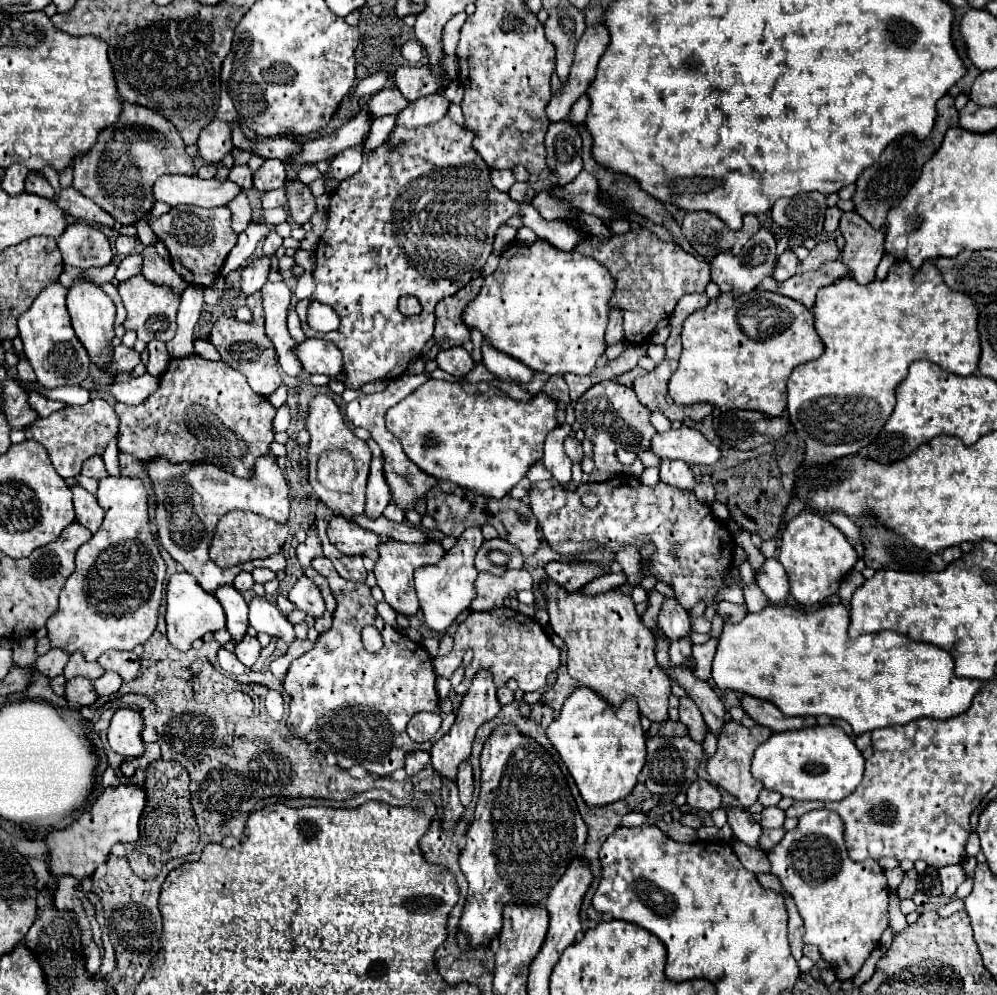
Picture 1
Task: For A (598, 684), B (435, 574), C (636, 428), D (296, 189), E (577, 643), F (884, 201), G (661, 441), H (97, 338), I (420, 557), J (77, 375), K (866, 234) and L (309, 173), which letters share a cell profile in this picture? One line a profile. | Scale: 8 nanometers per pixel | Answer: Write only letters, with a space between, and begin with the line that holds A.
A E
B
C
D
F
G
H
I
J
K
L

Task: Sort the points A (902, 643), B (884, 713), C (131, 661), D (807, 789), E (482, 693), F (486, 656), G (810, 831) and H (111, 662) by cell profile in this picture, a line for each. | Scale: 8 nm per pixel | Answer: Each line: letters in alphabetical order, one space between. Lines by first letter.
A B
C H
D
E
F
G

